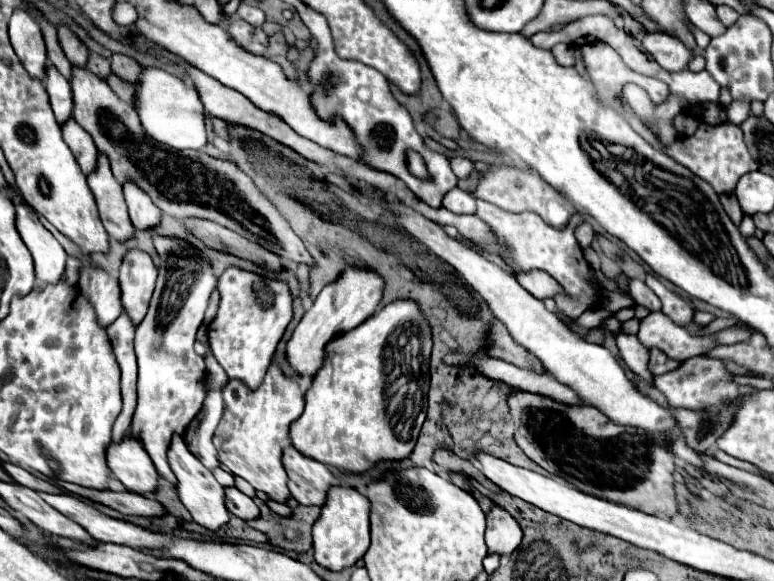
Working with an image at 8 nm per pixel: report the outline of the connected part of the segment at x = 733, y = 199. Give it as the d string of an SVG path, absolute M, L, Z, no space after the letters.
M721 194L719 198L721 198L721 204L723 204L725 212L729 214L729 218L731 218L735 224L739 224L741 218L743 218L743 212L741 212L741 206L739 206L739 202L737 202L737 196L735 196L735 194Z

